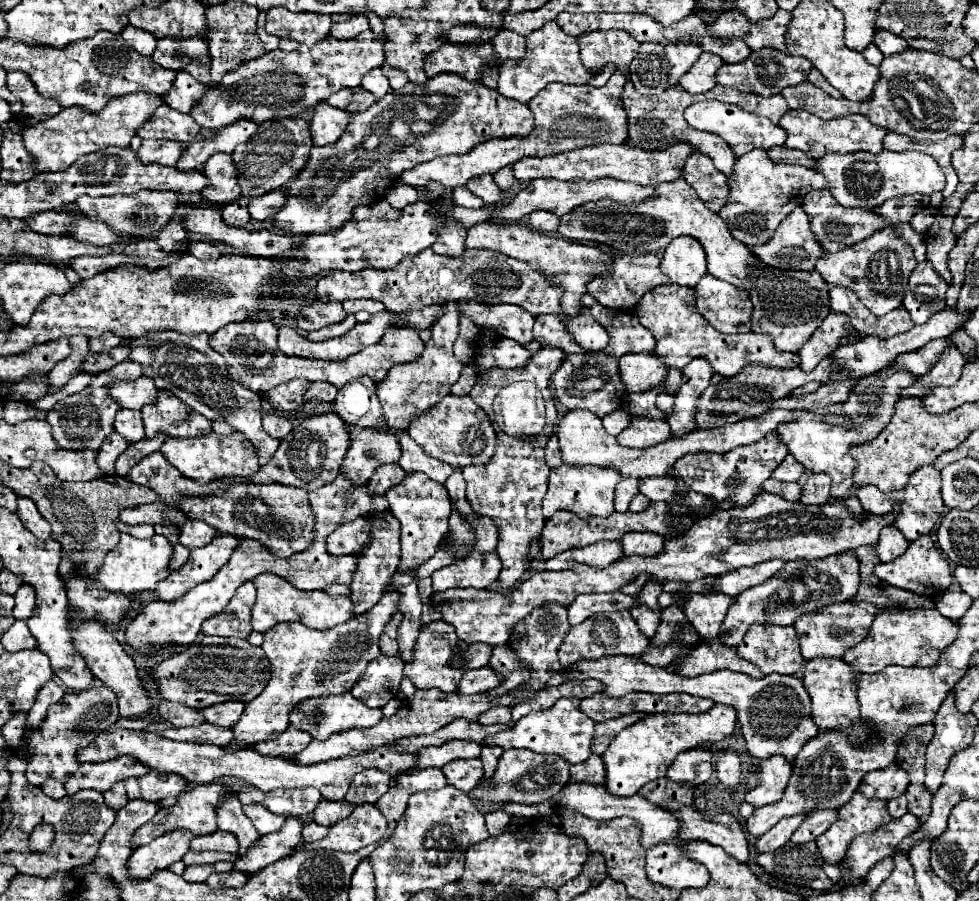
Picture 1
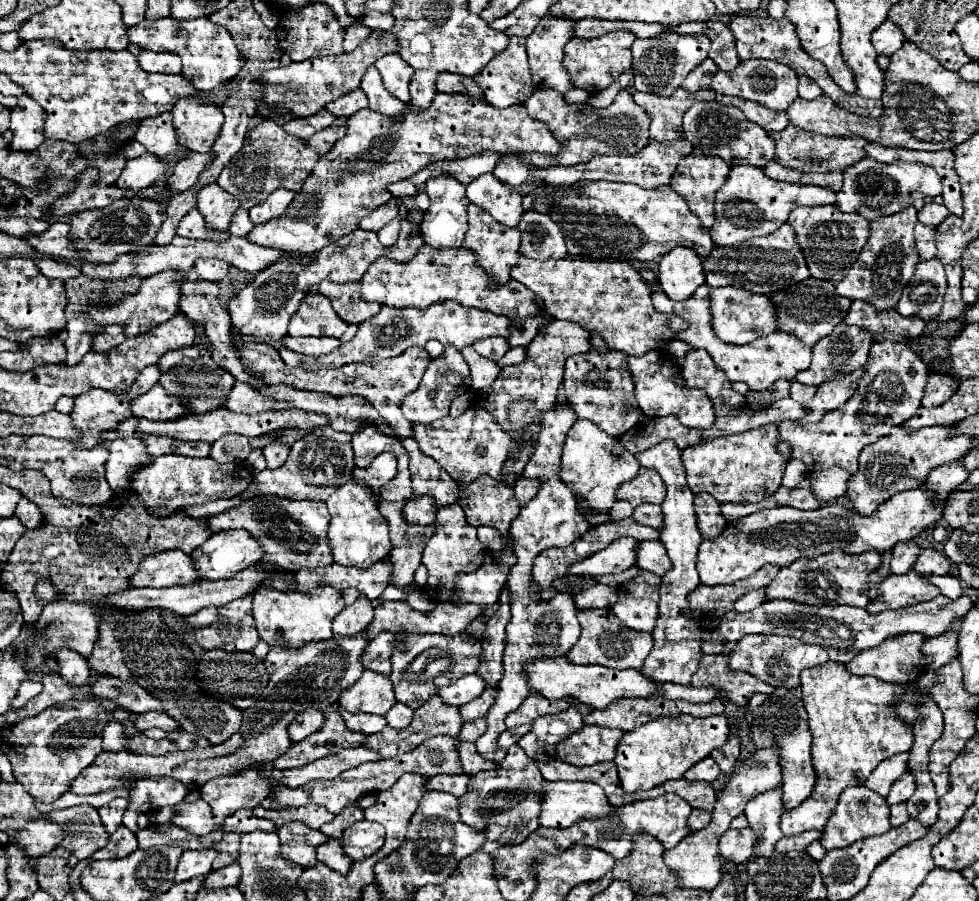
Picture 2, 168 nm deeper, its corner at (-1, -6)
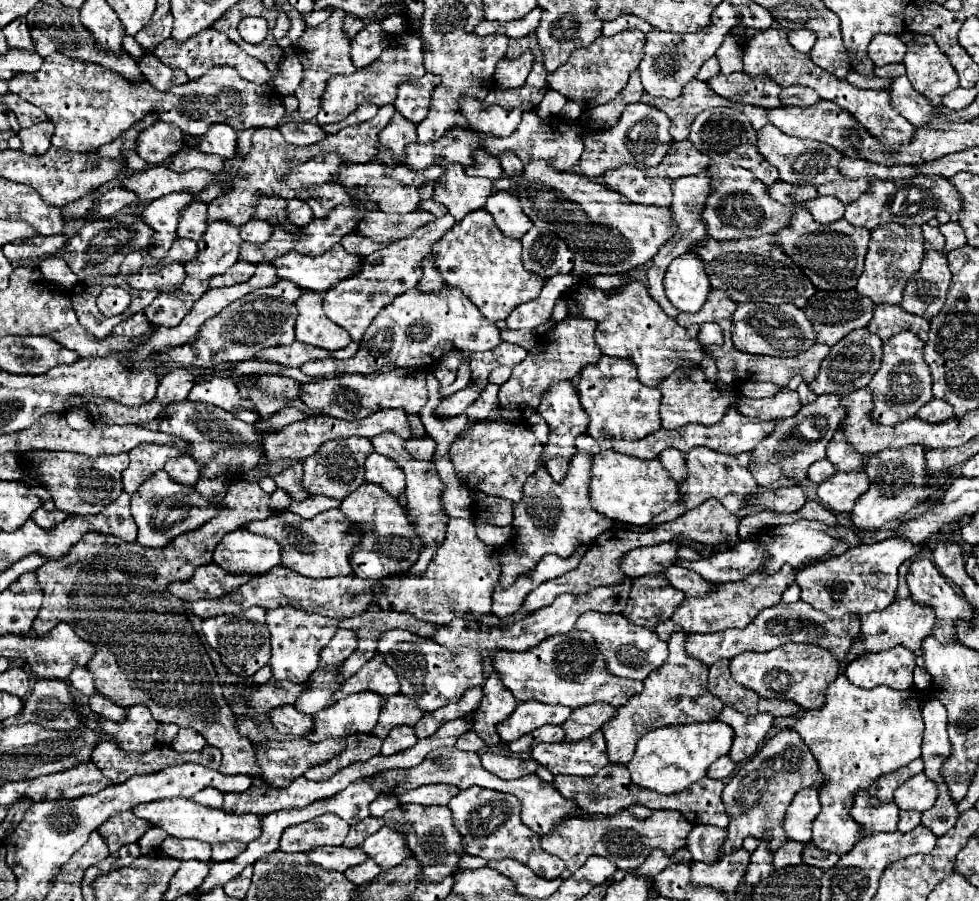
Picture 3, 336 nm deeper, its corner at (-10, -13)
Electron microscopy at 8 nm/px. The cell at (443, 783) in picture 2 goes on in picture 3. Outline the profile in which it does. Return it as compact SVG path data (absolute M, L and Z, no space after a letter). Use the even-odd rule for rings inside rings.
M430 784L430 786L420 786L410 792L404 792L402 796L398 796L398 800L402 804L416 802L422 806L432 806L432 804L448 804L450 798L454 798L456 794L458 794L458 788L452 788L446 784Z

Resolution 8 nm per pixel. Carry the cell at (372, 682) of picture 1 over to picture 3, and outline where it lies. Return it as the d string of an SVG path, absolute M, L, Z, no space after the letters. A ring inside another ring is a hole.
M374 692L350 694L330 708L314 714L314 732L310 742L322 742L326 738L344 738L348 732L368 734L378 722L384 698Z

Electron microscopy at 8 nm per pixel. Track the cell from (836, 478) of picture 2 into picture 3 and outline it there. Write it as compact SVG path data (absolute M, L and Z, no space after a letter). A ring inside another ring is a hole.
M864 470L858 472L836 472L832 478L818 486L820 502L832 512L852 512L858 496L862 496L870 486Z

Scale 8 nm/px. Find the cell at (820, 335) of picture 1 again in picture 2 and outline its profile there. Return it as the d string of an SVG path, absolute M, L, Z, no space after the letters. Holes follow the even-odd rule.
M841 323L837 329L833 329L833 333L829 333L829 337L823 337L821 341L817 341L817 345L813 347L813 361L811 361L807 371L797 373L797 381L803 385L817 387L823 381L831 381L831 379L837 379L839 375L843 377L843 375L859 369L861 365L867 363L871 343L873 343L871 333L865 333L865 329L849 327L849 325Z

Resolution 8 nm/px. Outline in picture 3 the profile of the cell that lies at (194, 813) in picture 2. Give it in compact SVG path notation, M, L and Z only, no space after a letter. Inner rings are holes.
M174 796L170 800L154 800L154 802L146 802L146 804L138 804L136 806L136 816L150 820L152 826L158 826L162 830L168 832L168 836L174 838L196 838L208 844L216 844L216 842L228 842L228 840L240 840L240 842L252 842L262 834L262 824L258 820L258 816L250 816L250 814L242 814L242 816L234 816L228 814L224 810L216 810L216 808L208 808L202 804L196 804L188 798L180 798Z

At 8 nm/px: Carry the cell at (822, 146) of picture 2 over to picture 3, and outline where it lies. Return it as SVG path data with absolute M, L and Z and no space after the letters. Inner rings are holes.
M766 124L756 132L756 148L758 152L780 172L780 180L786 184L806 186L806 184L824 184L840 178L838 162L842 160L842 152L836 152L828 144L816 140L802 140L786 136L780 128Z

